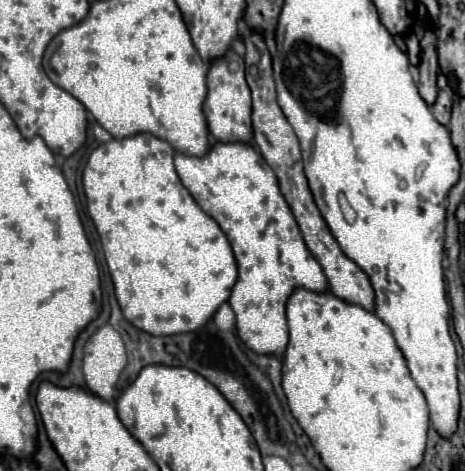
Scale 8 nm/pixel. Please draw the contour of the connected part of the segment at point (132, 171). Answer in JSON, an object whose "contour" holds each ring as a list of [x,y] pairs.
{"contour":[[[150,133],[112,139],[94,149],[84,167],[82,179],[88,214],[100,235],[120,309],[134,327],[150,335],[196,331],[212,319],[222,303],[228,301],[238,277],[236,259],[226,235],[218,223],[196,205],[188,189],[180,183],[174,169],[174,153],[176,151],[170,143]]]}

